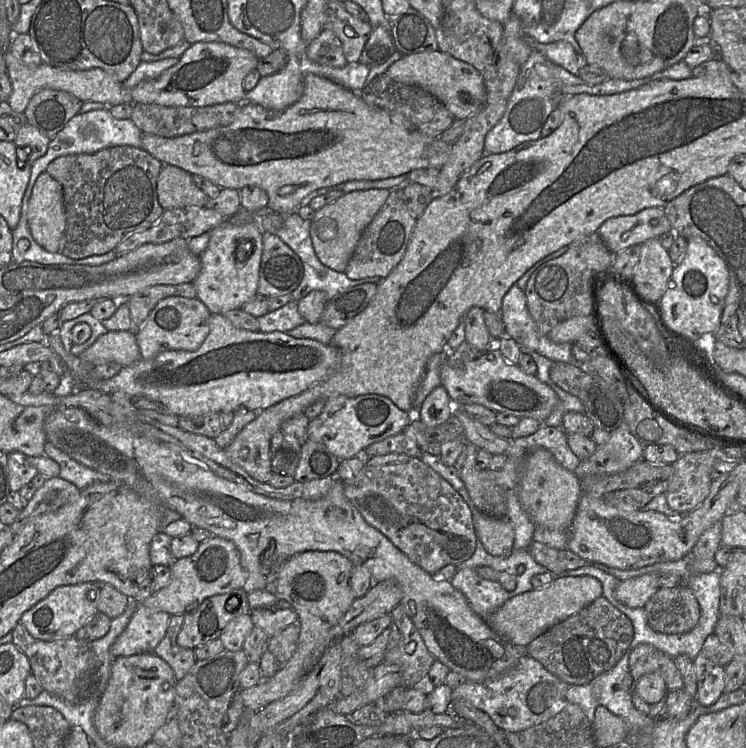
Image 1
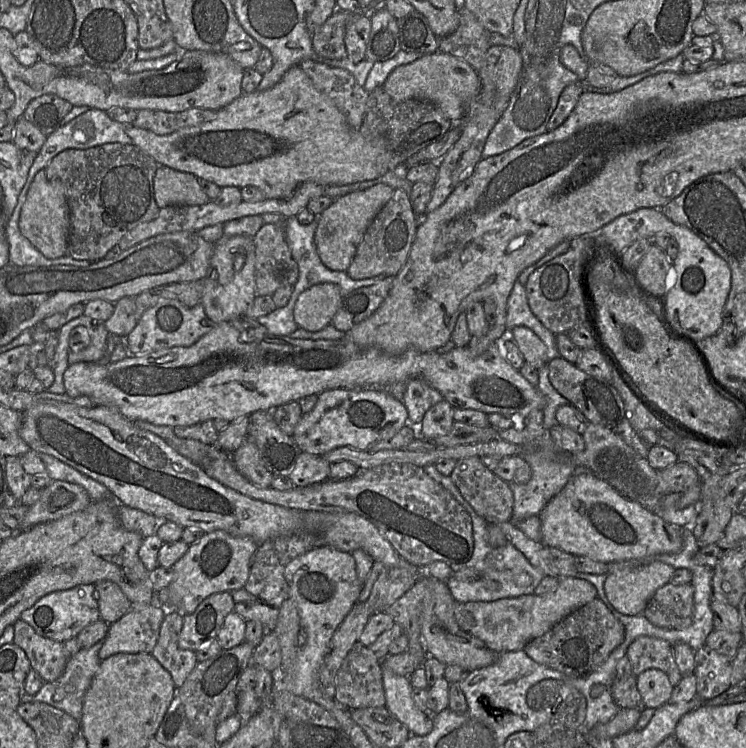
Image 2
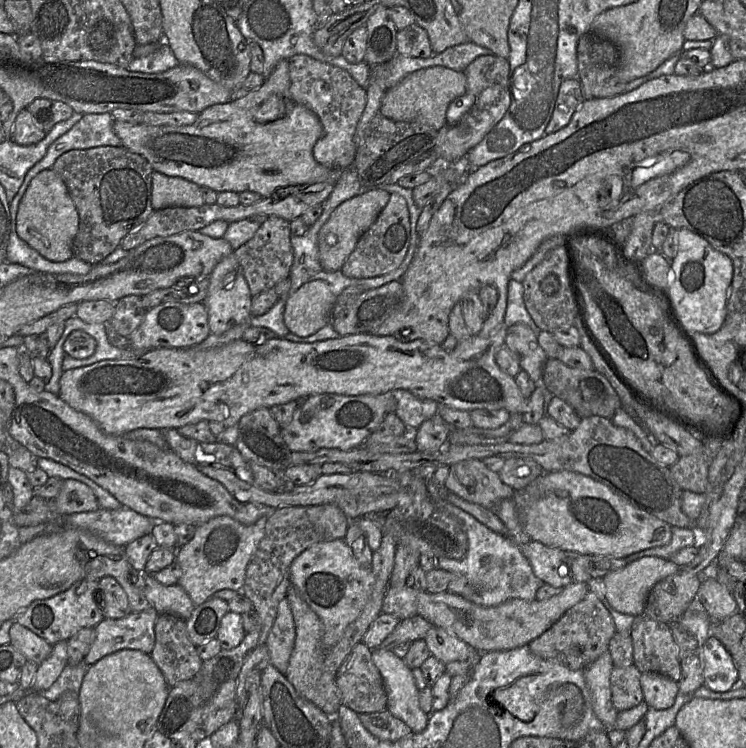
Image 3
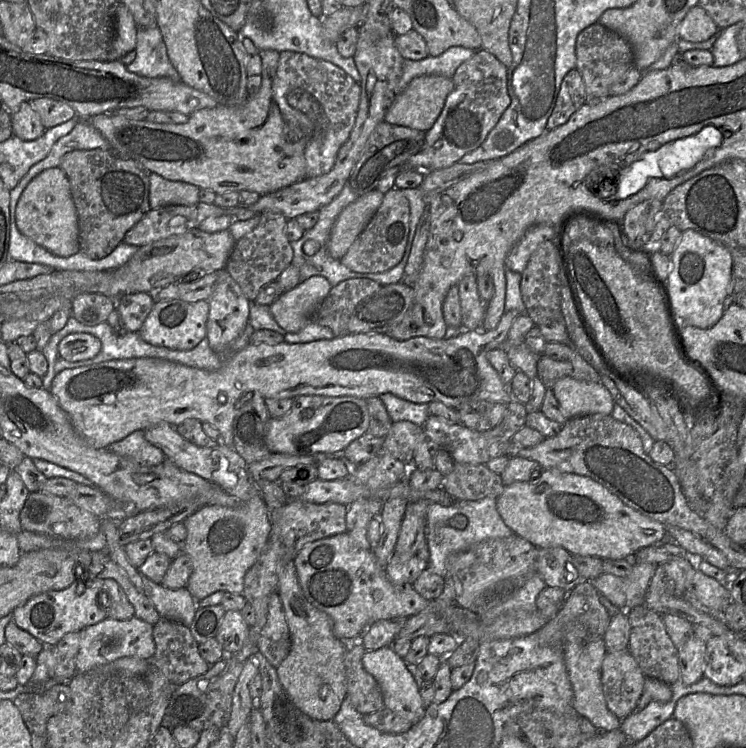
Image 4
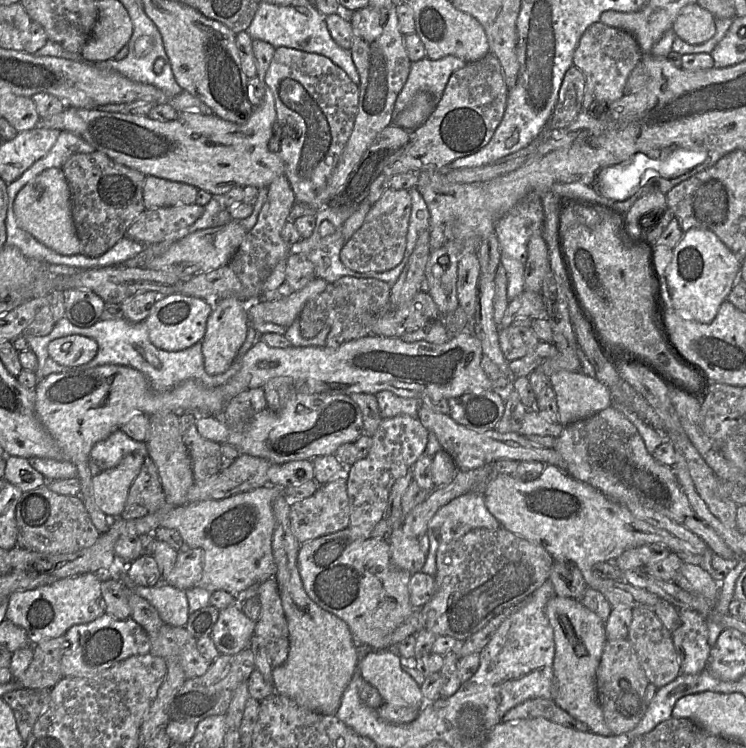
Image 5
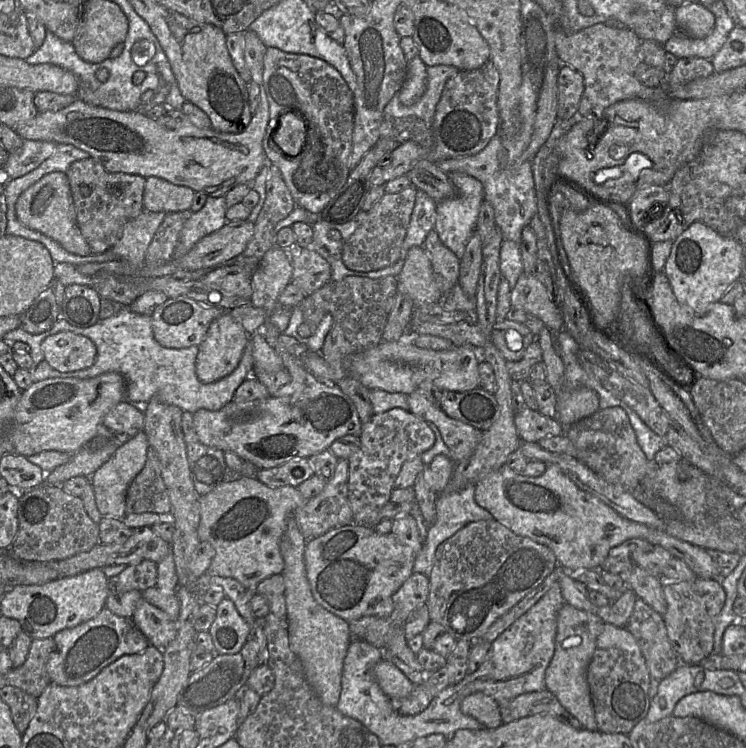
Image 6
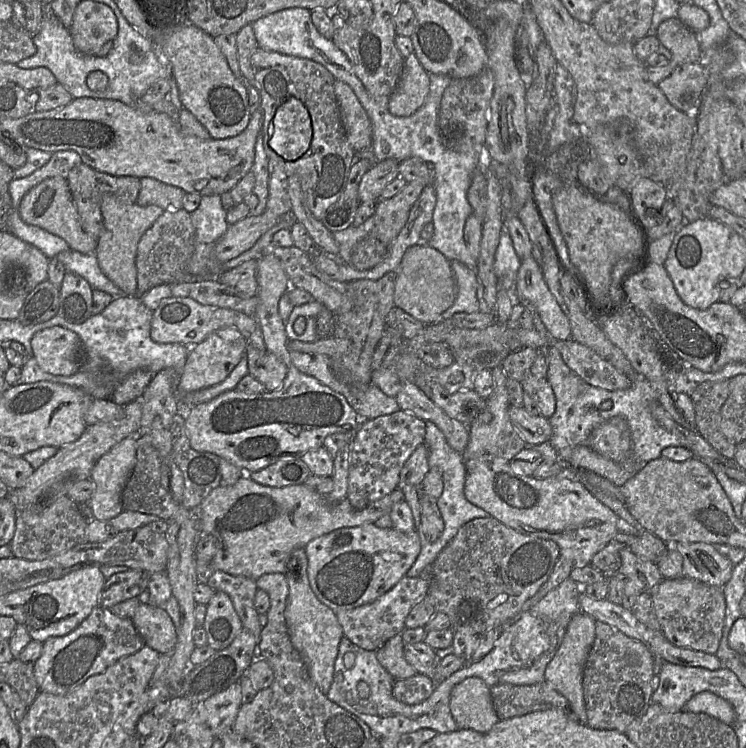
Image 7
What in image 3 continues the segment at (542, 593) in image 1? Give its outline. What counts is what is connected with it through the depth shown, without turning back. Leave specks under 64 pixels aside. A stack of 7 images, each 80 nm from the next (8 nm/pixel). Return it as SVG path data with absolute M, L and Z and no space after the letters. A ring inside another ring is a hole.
M575 582L563 588L560 594L544 601L511 599L495 607L481 606L449 592L424 592L418 595L417 616L443 628L478 652L511 650L528 645L541 636L589 591L587 583Z

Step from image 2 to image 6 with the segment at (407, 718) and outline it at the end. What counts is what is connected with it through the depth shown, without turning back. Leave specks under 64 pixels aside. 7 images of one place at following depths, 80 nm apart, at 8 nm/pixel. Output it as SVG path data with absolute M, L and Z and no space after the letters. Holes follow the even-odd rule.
M382 659L373 668L373 675L382 691L390 698L407 697L414 684L391 662Z

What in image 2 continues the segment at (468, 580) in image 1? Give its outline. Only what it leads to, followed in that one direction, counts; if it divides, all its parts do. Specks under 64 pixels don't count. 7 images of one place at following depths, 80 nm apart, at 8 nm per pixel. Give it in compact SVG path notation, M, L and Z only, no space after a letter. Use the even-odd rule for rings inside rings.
M488 569L480 574L476 581L461 581L449 578L447 586L456 602L493 602L504 598L515 598L533 594L542 579L531 582L527 587L516 586L513 582L514 572L505 570L502 573L492 573Z

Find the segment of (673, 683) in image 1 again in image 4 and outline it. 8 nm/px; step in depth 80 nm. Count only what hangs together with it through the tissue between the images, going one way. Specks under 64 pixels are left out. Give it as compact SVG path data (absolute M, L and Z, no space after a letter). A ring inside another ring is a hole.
M646 605L626 610L630 623L628 650L646 677L658 679L668 685L680 678L678 649L667 633L662 616Z

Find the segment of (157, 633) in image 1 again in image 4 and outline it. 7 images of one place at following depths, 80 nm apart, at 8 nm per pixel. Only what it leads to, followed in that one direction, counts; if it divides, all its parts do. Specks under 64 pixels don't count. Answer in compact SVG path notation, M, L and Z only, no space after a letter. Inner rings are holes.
M133 616L124 621L106 617L99 623L82 629L79 632L80 648L75 661L76 673L85 674L122 657L137 657L151 661L155 652L153 627L153 625Z

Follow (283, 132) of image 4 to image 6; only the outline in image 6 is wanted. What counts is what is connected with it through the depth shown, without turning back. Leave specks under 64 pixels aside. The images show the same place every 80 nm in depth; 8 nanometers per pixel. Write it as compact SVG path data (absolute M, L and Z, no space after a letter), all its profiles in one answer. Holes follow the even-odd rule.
M251 30L244 32L244 60L250 71L251 80L259 85L260 102L252 114L250 123L240 133L218 132L213 128L198 128L181 110L171 110L159 118L148 118L138 111L117 111L102 107L91 106L80 99L74 100L67 107L58 111L45 111L38 113L30 121L18 125L15 132L23 140L49 141L56 144L71 144L85 152L91 158L102 164L108 172L122 172L136 174L144 178L159 177L172 184L186 186L195 192L207 196L224 196L229 190L239 184L251 184L261 168L266 164L267 158L263 149L263 138L269 122L269 102L263 84L263 59L267 51L265 44L256 33Z

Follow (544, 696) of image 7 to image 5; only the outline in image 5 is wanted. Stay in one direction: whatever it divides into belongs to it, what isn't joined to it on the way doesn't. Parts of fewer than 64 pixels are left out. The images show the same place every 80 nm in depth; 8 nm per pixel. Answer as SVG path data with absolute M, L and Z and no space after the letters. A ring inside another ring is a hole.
M552 698L528 699L506 712L502 722L542 717L567 728L590 732L588 726L560 708Z

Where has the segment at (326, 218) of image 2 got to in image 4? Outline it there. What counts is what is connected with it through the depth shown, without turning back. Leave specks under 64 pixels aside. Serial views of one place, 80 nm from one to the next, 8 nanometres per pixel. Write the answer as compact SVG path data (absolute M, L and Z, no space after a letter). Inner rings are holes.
M374 189L350 203L340 213L330 233L328 252L340 260L380 207L384 193Z

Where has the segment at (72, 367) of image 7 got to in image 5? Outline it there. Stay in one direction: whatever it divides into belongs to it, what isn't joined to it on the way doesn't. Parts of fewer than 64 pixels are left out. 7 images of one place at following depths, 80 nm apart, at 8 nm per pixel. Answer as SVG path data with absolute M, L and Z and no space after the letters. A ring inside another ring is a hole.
M82 335L57 338L48 345L49 358L66 367L77 367L90 362L97 351L97 342Z

